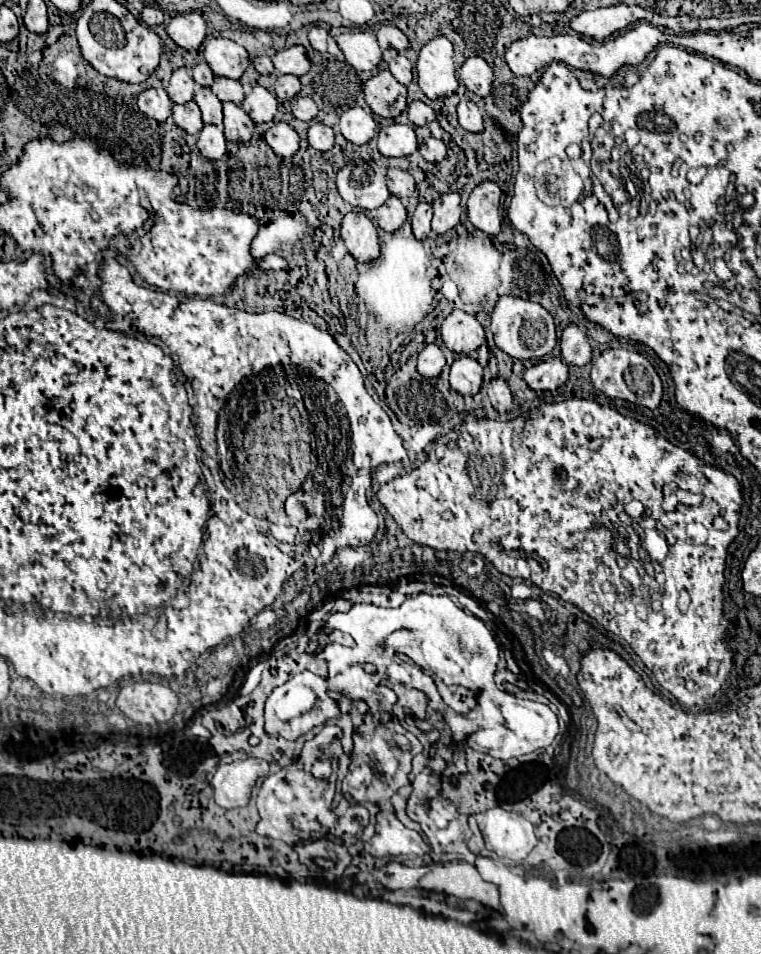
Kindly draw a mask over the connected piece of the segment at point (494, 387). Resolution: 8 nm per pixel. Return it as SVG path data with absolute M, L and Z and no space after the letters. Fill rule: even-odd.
M496 377L488 383L488 399L498 413L506 413L512 409L512 393L502 377Z

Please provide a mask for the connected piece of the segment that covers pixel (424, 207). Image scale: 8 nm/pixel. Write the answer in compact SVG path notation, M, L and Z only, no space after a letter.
M418 203L410 219L416 239L426 239L430 235L430 221L432 221L432 207L428 203Z

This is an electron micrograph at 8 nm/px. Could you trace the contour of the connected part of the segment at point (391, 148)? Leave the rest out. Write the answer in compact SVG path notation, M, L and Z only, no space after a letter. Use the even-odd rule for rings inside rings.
M384 125L378 133L378 151L386 157L404 157L416 151L416 133L410 125Z

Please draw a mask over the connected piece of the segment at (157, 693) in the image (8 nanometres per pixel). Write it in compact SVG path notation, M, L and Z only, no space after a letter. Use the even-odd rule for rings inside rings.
M140 681L124 687L118 693L116 705L132 721L156 725L172 719L178 707L178 697L168 685Z

